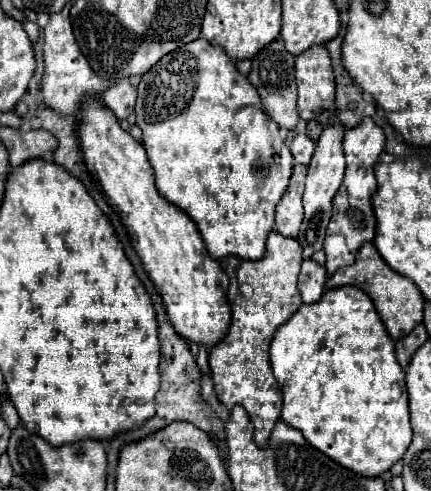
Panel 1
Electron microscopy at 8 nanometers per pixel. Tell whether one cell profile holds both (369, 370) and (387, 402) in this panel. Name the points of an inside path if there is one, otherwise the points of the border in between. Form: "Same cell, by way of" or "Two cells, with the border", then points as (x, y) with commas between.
Same cell, by way of (365, 391)

